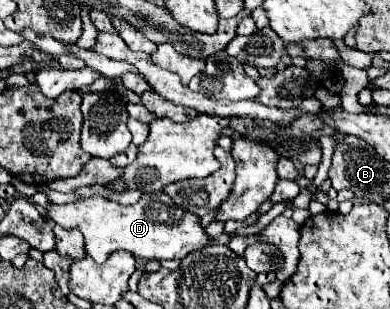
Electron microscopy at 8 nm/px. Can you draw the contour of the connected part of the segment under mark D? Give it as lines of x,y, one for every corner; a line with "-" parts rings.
153,192
143,194
139,202
123,206
101,196
83,198
73,204
51,204
49,216
63,228
79,228
85,236
85,252
99,264
105,262
111,252
125,250
145,260
183,260
187,254
197,252
213,242
205,232
199,218
187,210
181,210
167,194

